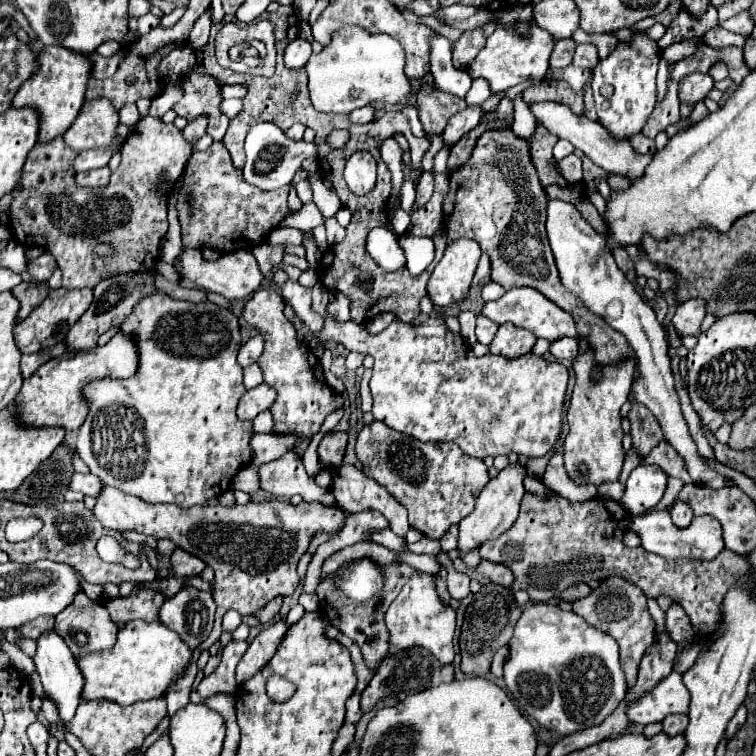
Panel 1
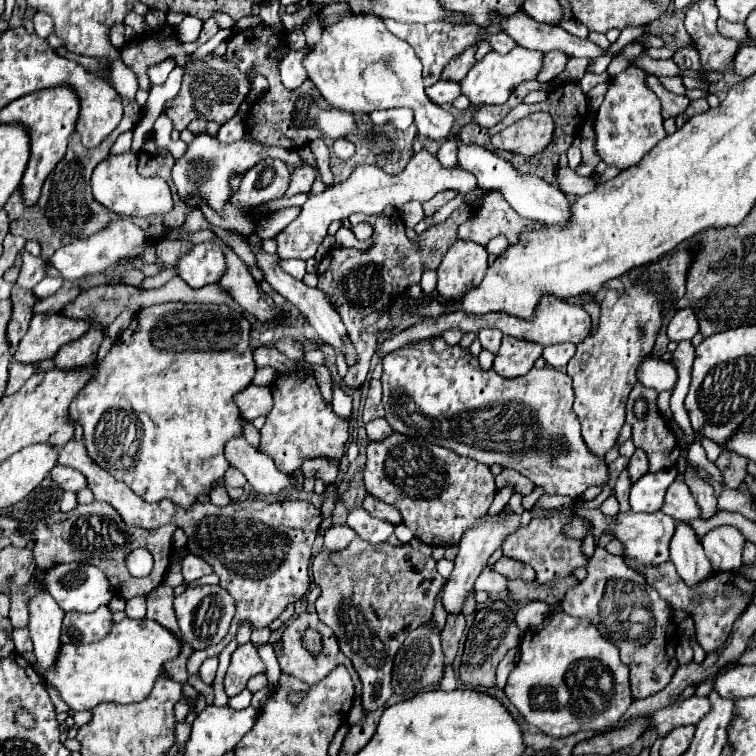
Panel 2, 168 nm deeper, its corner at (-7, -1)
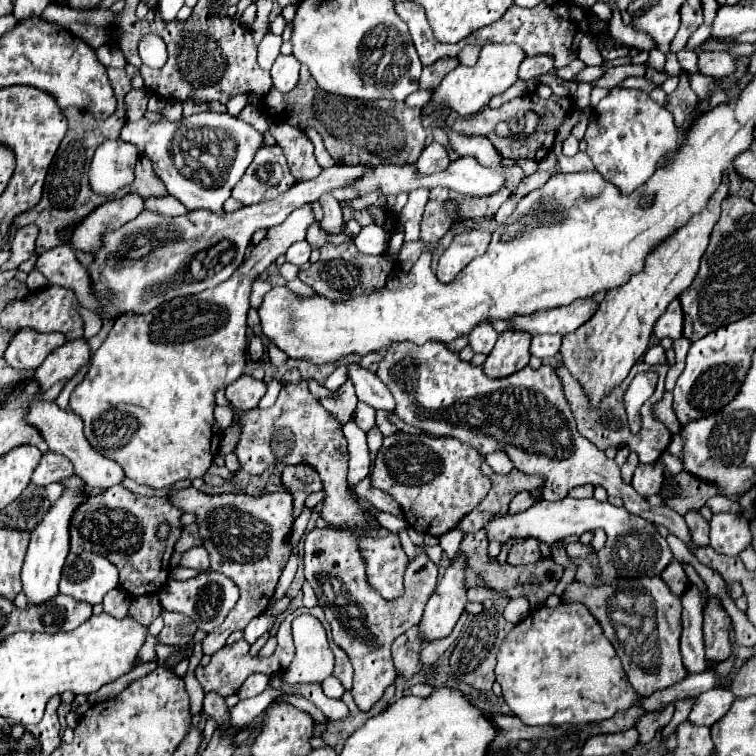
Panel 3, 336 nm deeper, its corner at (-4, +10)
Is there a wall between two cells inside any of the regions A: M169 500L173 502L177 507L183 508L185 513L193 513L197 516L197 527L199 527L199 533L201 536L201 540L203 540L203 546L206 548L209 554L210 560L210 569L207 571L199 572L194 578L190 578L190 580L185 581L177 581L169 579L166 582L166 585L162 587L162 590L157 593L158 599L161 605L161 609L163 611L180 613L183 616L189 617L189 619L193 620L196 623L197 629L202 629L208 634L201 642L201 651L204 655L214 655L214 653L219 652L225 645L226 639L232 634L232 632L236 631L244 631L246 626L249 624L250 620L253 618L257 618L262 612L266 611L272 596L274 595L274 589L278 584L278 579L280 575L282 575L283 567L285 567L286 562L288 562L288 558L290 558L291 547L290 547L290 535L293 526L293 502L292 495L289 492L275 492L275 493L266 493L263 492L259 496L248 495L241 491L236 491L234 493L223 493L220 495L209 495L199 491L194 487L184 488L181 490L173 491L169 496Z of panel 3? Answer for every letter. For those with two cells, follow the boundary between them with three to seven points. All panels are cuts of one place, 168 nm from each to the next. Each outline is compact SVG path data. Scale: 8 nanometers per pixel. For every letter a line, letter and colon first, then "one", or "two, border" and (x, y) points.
A: two, border (210, 569), (223, 573), (237, 587), (238, 596), (221, 624), (208, 633)

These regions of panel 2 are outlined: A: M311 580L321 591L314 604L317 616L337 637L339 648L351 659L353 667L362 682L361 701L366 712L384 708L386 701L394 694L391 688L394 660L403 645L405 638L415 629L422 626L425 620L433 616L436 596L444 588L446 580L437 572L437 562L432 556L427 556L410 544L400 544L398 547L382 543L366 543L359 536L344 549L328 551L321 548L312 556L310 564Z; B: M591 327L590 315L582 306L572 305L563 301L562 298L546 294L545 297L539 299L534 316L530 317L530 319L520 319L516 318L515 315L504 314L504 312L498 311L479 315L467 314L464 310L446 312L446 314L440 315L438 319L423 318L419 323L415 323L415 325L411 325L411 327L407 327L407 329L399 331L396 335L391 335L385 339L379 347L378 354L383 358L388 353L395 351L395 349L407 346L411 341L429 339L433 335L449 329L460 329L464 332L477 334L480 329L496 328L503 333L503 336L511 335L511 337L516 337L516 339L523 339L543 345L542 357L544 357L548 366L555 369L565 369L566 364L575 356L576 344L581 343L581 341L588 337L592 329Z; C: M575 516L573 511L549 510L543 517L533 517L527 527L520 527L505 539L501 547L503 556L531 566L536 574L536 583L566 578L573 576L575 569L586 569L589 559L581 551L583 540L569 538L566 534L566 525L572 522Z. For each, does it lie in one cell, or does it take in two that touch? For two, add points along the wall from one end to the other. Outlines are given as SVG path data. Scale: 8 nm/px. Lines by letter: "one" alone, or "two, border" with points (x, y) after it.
A: one
B: two, border (575, 344), (568, 341), (548, 344), (544, 348)
C: one

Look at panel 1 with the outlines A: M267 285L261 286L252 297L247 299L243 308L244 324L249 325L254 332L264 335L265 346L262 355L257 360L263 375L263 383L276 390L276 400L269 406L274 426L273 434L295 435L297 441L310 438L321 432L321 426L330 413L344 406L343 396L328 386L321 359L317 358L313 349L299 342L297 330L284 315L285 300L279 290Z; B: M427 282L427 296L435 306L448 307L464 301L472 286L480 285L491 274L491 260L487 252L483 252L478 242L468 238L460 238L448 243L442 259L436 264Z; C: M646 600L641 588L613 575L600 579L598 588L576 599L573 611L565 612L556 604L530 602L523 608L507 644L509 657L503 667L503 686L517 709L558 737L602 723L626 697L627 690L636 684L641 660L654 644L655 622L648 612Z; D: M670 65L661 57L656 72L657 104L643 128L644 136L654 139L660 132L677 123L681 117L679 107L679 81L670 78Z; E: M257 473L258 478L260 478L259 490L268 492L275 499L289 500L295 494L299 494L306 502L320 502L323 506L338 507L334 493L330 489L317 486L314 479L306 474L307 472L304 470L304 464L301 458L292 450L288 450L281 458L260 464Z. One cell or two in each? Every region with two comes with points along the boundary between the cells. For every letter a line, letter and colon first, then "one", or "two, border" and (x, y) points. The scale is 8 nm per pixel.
A: one
B: two, border (481, 251), (472, 278), (473, 285)
C: two, border (572, 611), (614, 640), (618, 647), (620, 667), (629, 687)
D: two, border (669, 77), (666, 80), (667, 86), (664, 95), (657, 103)
E: one

